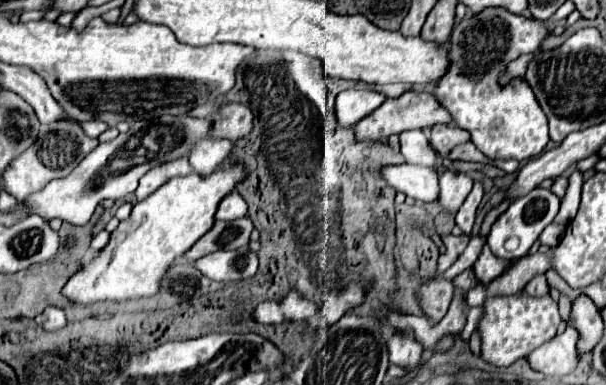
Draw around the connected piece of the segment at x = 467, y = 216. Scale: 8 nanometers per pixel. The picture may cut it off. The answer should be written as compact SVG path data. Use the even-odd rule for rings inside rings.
M475 181L469 197L465 199L463 207L459 209L457 213L457 227L465 233L465 235L471 235L471 229L473 229L473 221L475 221L475 211L479 207L483 199L483 183L481 181Z

